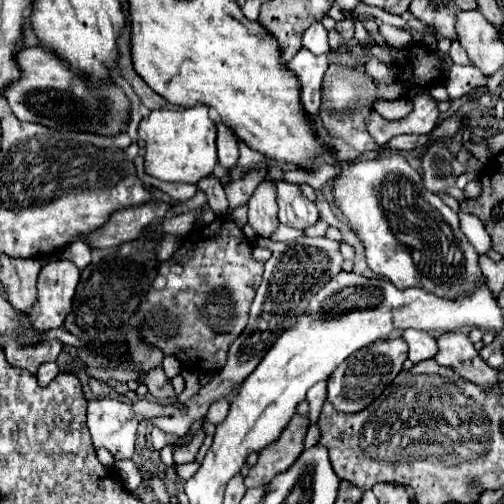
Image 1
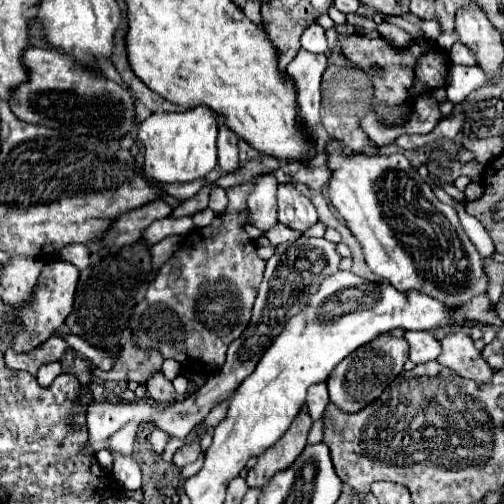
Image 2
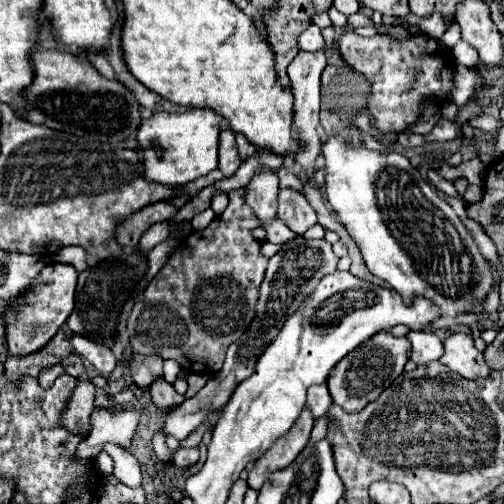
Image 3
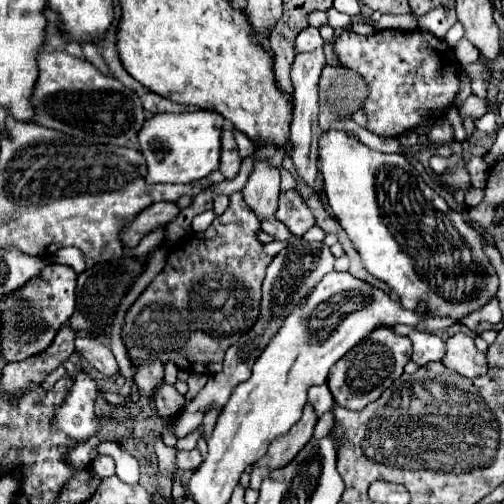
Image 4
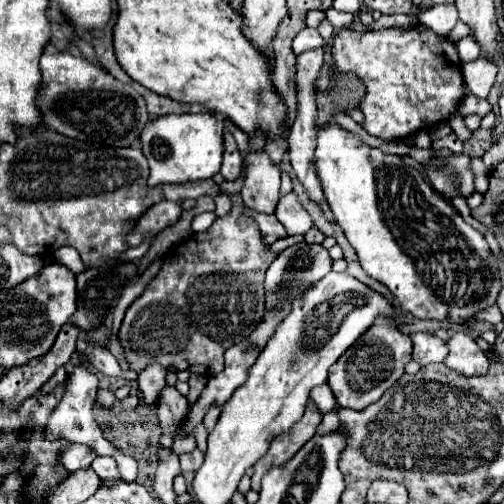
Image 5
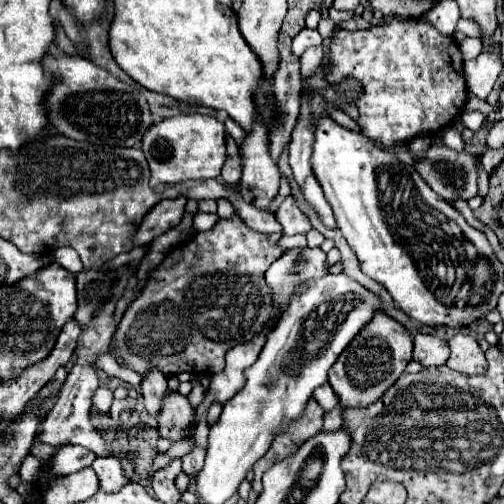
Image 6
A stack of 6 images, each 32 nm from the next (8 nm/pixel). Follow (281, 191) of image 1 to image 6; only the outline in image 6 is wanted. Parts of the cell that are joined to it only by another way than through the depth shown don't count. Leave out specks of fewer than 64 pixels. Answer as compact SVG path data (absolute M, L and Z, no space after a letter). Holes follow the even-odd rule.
M288 196L282 204L280 210L276 212L276 220L282 224L282 234L284 236L294 236L294 234L308 234L310 220L306 214L296 206L296 200Z

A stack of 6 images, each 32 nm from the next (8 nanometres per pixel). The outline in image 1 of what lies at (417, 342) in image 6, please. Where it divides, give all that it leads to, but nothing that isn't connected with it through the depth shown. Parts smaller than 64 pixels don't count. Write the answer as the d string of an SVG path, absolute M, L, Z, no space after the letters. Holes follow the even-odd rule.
M404 330L402 338L408 342L410 346L410 354L408 358L418 364L424 360L430 360L438 354L438 344L436 338L430 336L428 332L420 332L420 330Z

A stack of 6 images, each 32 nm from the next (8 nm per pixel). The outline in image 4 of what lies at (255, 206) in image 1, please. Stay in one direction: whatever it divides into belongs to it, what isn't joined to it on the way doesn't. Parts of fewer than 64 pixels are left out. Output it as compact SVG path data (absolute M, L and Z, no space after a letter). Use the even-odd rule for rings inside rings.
M258 158L248 176L246 186L242 188L242 194L244 202L258 216L276 214L276 204L280 196L280 170Z

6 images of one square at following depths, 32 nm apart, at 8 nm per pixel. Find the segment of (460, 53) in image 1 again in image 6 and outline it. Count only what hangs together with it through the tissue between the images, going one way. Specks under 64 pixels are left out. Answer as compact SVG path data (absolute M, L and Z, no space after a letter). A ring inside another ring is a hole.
M464 38L460 42L460 50L462 50L464 60L472 60L472 58L476 58L484 50L484 44L482 44L480 38Z

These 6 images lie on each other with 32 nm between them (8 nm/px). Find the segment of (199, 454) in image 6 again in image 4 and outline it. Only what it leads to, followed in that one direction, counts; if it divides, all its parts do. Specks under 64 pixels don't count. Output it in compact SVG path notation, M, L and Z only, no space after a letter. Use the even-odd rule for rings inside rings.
M194 448L190 452L178 452L178 468L180 470L194 472L194 470L198 470L200 464L202 464L202 456L200 456L198 448Z

